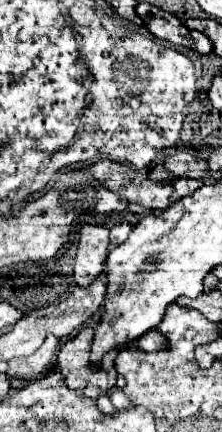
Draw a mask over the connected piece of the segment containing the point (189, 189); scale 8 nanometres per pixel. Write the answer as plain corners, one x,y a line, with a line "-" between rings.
183,177
179,181
172,182
173,187
175,187
175,194
171,197
171,200
174,202
183,199
185,195
191,195
193,191
197,191
203,183
199,179
191,179

